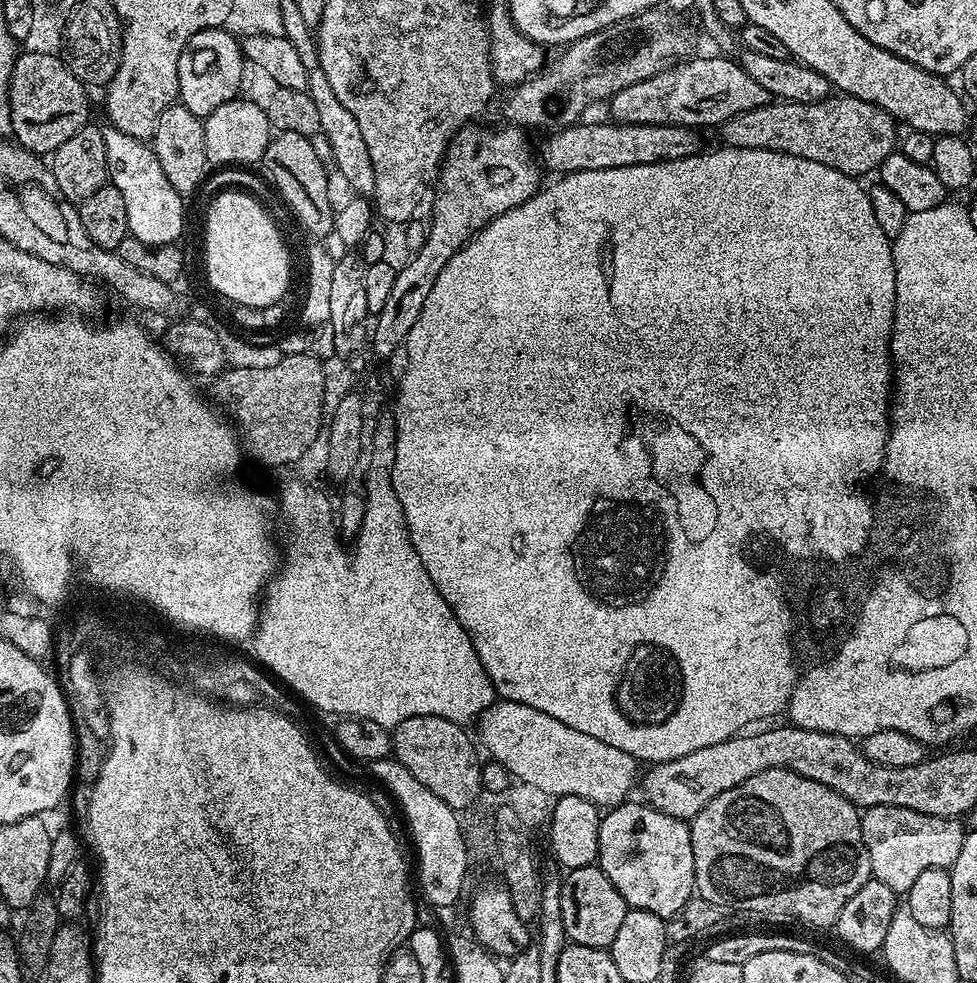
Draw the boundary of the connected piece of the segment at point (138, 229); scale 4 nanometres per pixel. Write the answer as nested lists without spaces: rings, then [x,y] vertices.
[[[111,126],[104,128],[104,137],[108,179],[126,202],[126,222],[130,235],[150,246],[176,244],[184,232],[186,200],[178,194],[178,190],[174,190],[174,186],[170,186],[151,143],[122,134],[122,130]]]

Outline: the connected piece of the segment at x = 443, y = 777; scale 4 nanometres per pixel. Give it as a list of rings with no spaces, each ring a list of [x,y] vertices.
[[[441,716],[406,718],[406,722],[391,729],[392,756],[402,762],[402,766],[406,766],[406,770],[410,770],[410,774],[430,790],[430,794],[438,794],[446,806],[463,810],[479,798],[480,787],[484,784],[484,772],[480,769],[481,753],[474,740],[472,745],[468,731],[465,725],[455,724]]]

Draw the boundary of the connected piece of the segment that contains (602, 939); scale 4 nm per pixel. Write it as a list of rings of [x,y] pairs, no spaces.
[[[599,866],[574,868],[565,871],[563,875],[560,880],[560,897],[565,937],[574,944],[611,949],[622,927],[622,918],[626,918],[629,909],[622,894],[618,894],[614,882],[610,882],[608,875]]]

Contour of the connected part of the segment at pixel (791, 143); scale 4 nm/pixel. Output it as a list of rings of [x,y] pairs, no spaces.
[[[836,94],[816,103],[772,100],[756,110],[744,111],[720,126],[721,140],[729,148],[772,149],[819,162],[847,176],[863,177],[879,169],[898,144],[896,121],[873,103]]]

